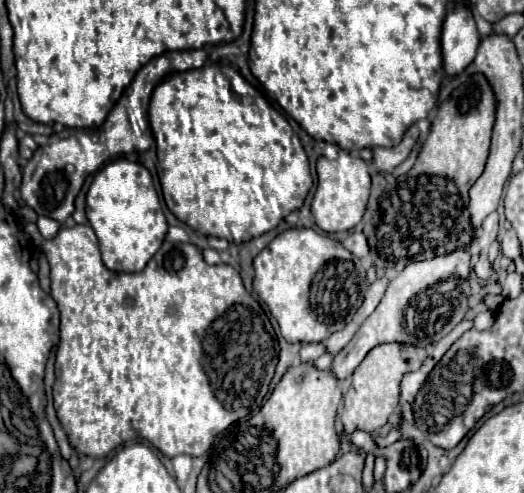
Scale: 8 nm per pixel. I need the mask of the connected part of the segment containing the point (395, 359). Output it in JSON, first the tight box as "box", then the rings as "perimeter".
{"box":[340,344,426,434],"perimeter":[[[378,344],[368,352],[362,364],[352,372],[352,384],[344,396],[344,406],[340,420],[346,432],[364,430],[368,434],[376,432],[388,422],[388,416],[396,410],[400,398],[400,380],[404,374],[418,370],[426,358],[426,350],[412,344]]]}

